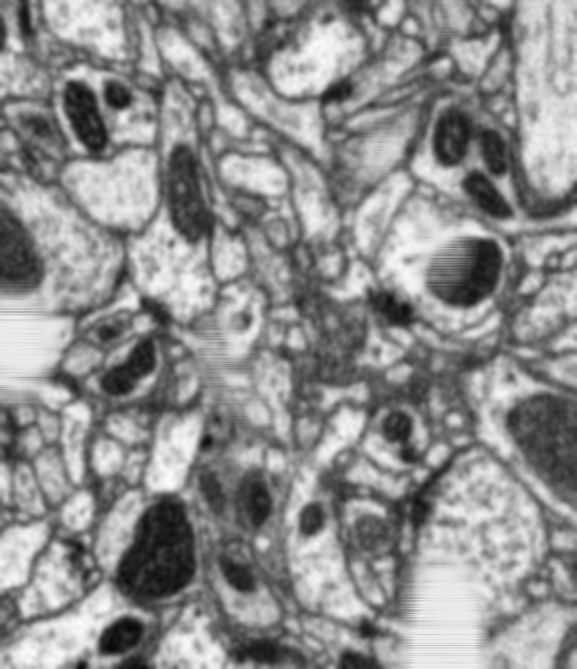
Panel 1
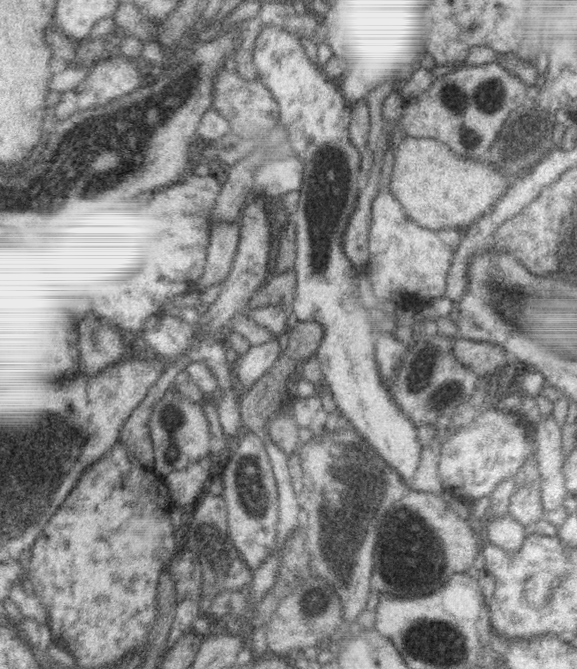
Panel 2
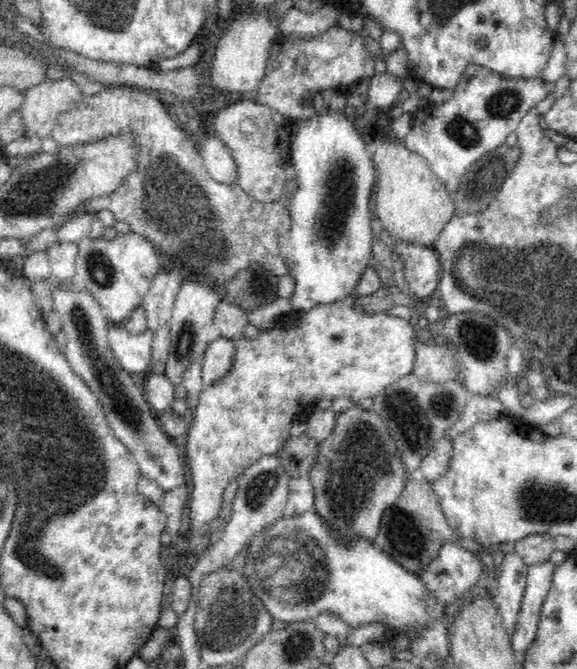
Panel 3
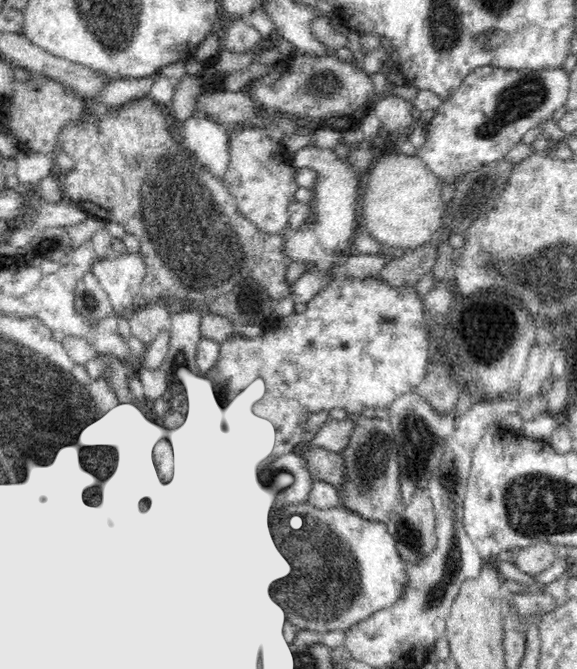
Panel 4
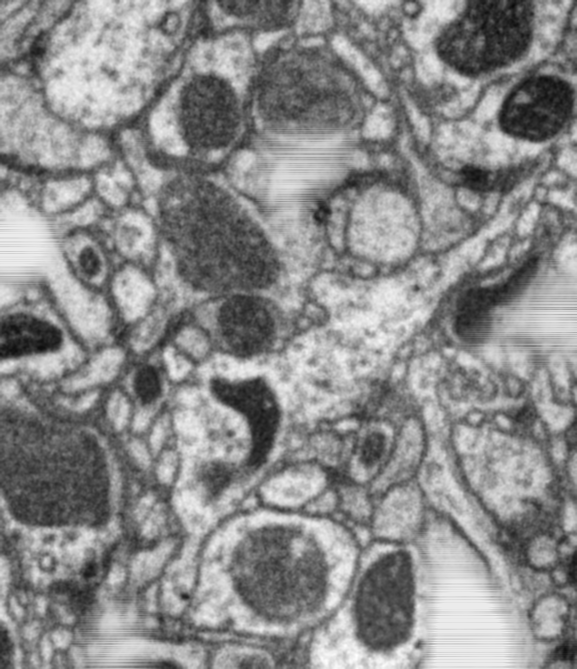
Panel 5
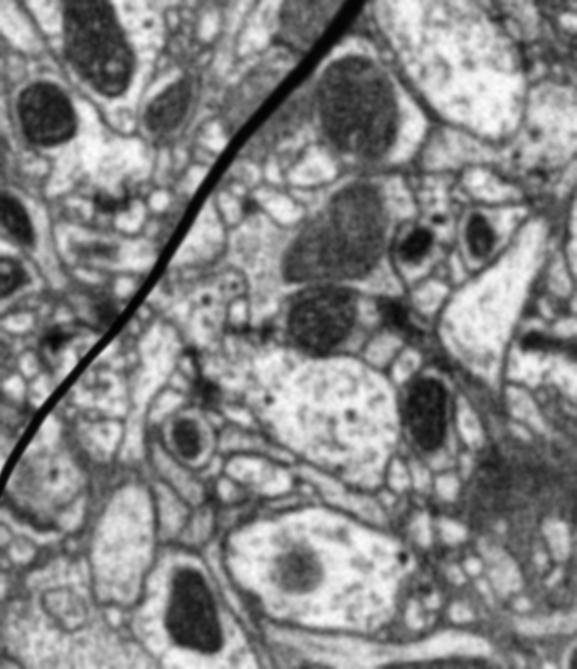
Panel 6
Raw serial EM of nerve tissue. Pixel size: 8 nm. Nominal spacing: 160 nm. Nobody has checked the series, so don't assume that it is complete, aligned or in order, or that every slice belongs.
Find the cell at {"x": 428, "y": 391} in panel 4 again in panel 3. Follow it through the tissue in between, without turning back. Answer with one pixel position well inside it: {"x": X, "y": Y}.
{"x": 436, "y": 365}

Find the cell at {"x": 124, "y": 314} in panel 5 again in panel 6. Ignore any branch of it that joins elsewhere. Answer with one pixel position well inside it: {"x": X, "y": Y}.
{"x": 432, "y": 295}

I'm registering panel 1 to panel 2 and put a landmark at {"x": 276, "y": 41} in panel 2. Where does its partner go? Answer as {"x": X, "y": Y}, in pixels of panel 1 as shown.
{"x": 315, "y": 47}

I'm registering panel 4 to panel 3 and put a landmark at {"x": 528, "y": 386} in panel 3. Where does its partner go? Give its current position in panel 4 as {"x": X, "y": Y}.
{"x": 538, "y": 393}

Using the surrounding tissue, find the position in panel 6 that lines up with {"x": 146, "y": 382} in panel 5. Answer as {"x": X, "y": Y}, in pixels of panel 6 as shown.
{"x": 424, "y": 378}

